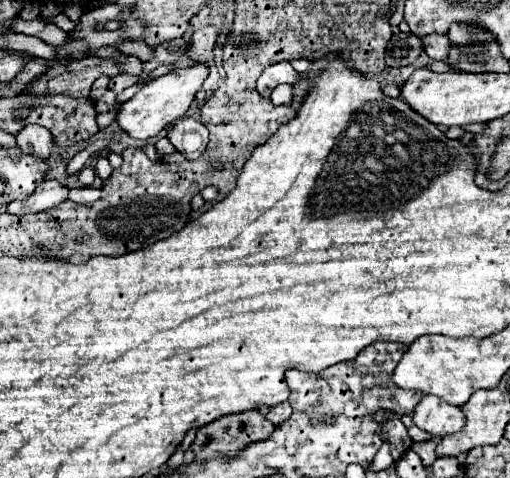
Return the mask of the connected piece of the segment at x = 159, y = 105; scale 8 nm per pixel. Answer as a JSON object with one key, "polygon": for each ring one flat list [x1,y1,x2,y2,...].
{"polygon":[[194,63,190,67,184,69,172,69,166,75,154,79,152,83,148,83,146,87,142,87,130,101,122,103,118,109,118,125,130,133,134,139,150,139,154,135,158,135,158,131,162,131,166,125,170,125,172,121,178,121,186,115,186,111,190,109,196,91,202,87,206,75,210,73,210,67,206,63]]}

